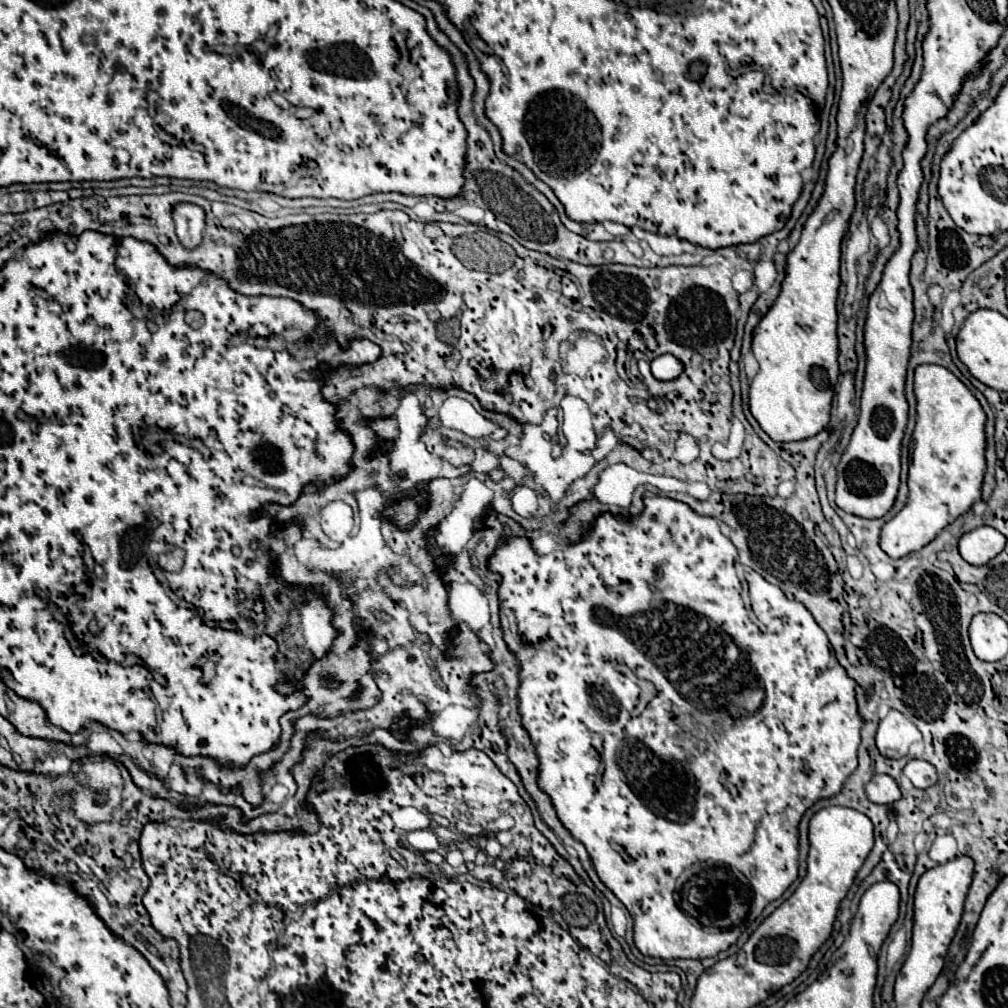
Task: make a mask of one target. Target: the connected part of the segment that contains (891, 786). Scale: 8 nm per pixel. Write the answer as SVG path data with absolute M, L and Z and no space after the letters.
M873 775L873 779L869 781L865 791L867 791L869 801L873 801L877 805L895 803L897 799L901 799L901 791L889 775Z

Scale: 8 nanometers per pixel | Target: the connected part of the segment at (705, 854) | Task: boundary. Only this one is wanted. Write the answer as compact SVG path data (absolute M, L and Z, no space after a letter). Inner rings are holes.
M645 497L643 501L645 509L641 515L625 517L609 511L601 513L581 535L581 541L569 543L565 549L549 555L539 555L531 539L505 537L487 559L487 569L501 575L497 589L501 621L507 609L515 617L515 627L501 623L501 631L509 651L519 661L519 715L539 759L539 789L549 795L563 827L587 847L599 879L631 913L637 949L643 955L659 959L705 959L729 949L741 935L741 927L755 921L763 907L779 899L797 879L797 825L815 801L837 795L843 781L857 769L861 719L853 691L855 681L849 679L845 669L837 663L825 631L815 623L805 605L787 599L777 585L771 585L753 569L743 567L737 561L735 545L719 531L717 519L699 515L689 505L667 497ZM731 641L747 655L739 657L737 663L731 663ZM745 661L749 669L753 669L755 677L747 677L747 681L731 681L731 671L737 671L737 665L745 671ZM749 683L757 691L757 713L749 713Z

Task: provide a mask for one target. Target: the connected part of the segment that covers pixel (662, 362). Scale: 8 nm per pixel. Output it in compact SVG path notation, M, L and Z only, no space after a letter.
M661 355L651 363L651 373L661 379L661 381L669 381L681 375L681 361L677 361L673 355Z

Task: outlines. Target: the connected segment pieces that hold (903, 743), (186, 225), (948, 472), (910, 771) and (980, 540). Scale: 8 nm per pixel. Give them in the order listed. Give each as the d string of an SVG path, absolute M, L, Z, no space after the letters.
M891 709L877 729L877 749L887 759L899 759L909 753L909 747L921 741L919 729L899 711Z
M179 203L174 207L177 237L185 247L197 247L205 231L205 211L193 203Z
M919 365L915 369L913 387L917 395L917 425L913 431L913 443L915 449L911 453L909 463L909 475L907 475L907 487L909 497L905 507L889 519L879 537L881 549L891 557L899 559L913 551L919 551L923 545L927 545L943 527L953 523L959 515L963 515L971 505L981 499L981 485L983 485L983 473L985 473L985 413L975 399L975 395L945 367L941 365Z
M911 759L905 767L903 767L903 775L911 779L911 783L917 789L927 789L931 785L937 783L937 773L935 767L927 761L919 761L919 759Z
M977 527L959 539L959 553L971 565L985 565L1005 547L1005 537L993 527Z

